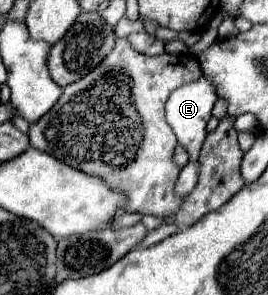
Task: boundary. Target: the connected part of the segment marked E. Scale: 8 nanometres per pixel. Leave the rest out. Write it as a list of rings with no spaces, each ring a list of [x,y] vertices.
[[[199,77],[197,81],[191,81],[179,89],[175,89],[169,99],[167,99],[167,105],[165,105],[165,115],[167,115],[167,123],[171,125],[173,133],[177,135],[177,141],[179,145],[185,147],[185,151],[189,153],[189,159],[191,161],[197,161],[199,159],[199,151],[201,151],[201,145],[205,141],[205,135],[207,135],[207,121],[211,119],[211,109],[217,101],[217,93],[215,93],[215,87],[211,85],[211,81],[207,81],[207,77]]]

